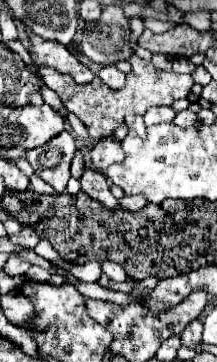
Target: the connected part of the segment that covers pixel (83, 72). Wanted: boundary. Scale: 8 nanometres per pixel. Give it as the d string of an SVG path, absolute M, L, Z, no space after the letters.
M27 26L25 30L31 40L31 58L37 68L41 66L55 68L61 74L69 74L77 84L87 84L95 78L95 74L87 66L83 66L63 44L43 40L41 36L35 36Z

